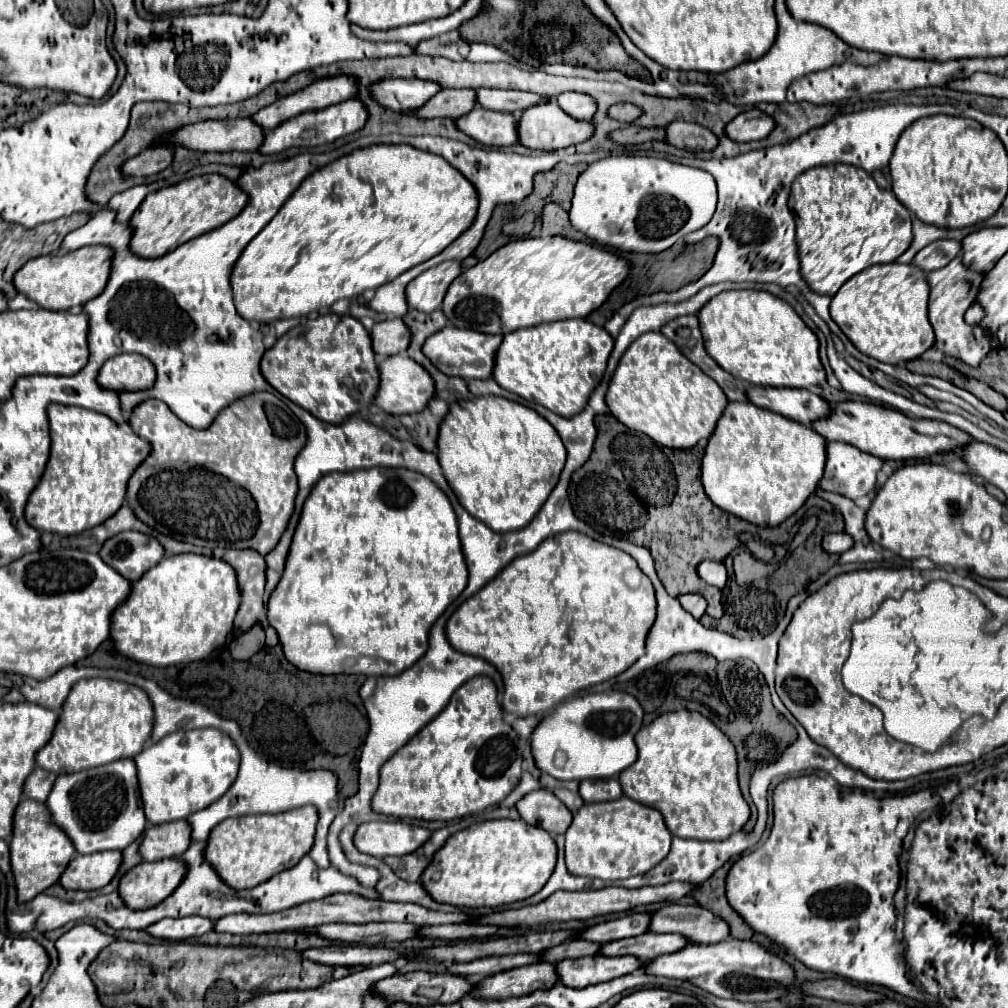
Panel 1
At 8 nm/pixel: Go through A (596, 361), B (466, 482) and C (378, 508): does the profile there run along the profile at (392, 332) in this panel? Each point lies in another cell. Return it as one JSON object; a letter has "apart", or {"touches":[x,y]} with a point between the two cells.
{"A":"apart","B":"apart","C":"apart"}

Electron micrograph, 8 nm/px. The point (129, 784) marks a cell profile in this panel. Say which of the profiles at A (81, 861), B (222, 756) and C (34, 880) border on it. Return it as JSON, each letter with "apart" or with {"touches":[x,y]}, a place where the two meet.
{"A":{"touches":[99,851]},"B":{"touches":[140,792]},"C":{"touches":[62,827]}}

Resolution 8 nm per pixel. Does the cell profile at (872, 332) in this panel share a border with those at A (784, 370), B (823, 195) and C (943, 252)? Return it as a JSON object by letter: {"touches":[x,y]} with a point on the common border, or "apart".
{"A":"apart","B":{"touches":[861,271]},"C":{"touches":[919,268]}}

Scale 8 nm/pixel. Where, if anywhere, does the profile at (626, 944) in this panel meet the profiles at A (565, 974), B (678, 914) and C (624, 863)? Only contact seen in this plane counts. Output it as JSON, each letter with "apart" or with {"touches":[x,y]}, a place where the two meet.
{"A":{"touches":[623,955]},"B":{"touches":[673,932]},"C":"apart"}

